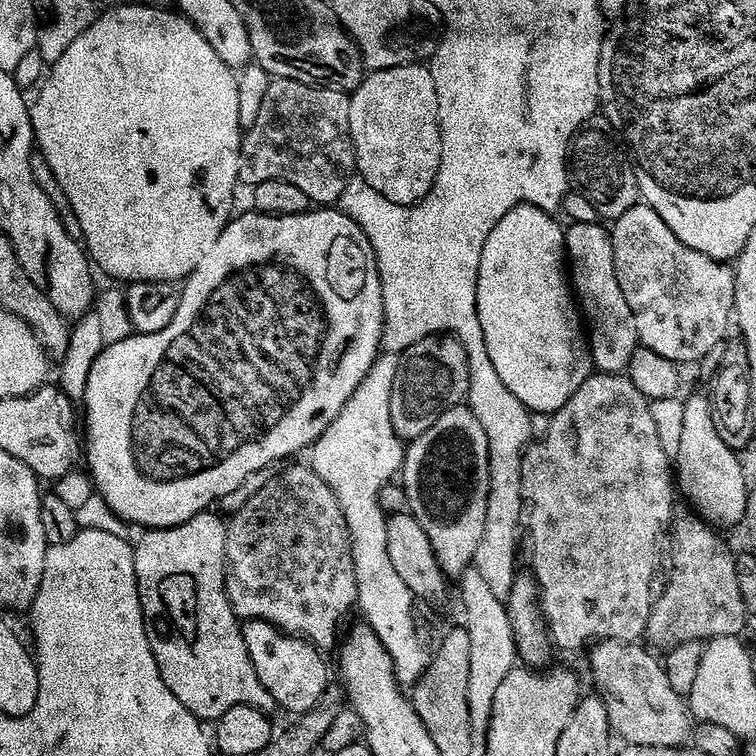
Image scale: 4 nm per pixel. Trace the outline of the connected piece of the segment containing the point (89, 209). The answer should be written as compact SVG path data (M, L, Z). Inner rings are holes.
M138 2L138 3L136 3L136 4L135 4L135 5L134 5L134 6L126 6L126 7L125 7L125 8L113 8L113 9L111 9L111 10L108 10L108 11L105 11L105 12L104 12L104 13L103 13L103 15L101 15L101 16L100 16L100 17L99 17L99 19L97 19L97 21L96 21L96 23L94 23L94 24L92 24L92 25L90 25L90 26L89 26L89 27L88 27L88 28L87 28L87 30L86 30L86 31L85 31L85 32L83 32L83 33L82 33L82 35L80 35L80 36L79 36L79 38L78 38L78 39L76 39L76 40L75 40L75 42L73 42L73 44L72 44L72 45L71 45L71 46L70 46L70 50L66 50L66 54L62 54L62 58L61 58L61 59L60 59L60 61L58 61L58 62L57 62L57 63L56 63L56 64L53 64L53 65L51 65L51 68L50 68L50 71L49 71L49 72L52 72L52 73L50 73L50 74L49 74L49 76L48 76L48 81L46 81L46 82L45 82L45 84L44 84L44 89L42 89L42 90L41 90L41 92L40 92L40 97L38 97L38 98L37 98L37 100L36 100L36 104L35 104L35 100L34 100L34 103L33 103L33 104L32 104L32 105L31 105L31 108L30 108L30 111L31 111L31 113L32 113L32 130L33 130L33 133L34 133L34 140L35 140L35 143L36 143L36 144L37 144L37 145L38 145L38 152L39 152L39 155L40 155L40 152L41 152L41 154L42 154L42 155L44 155L44 160L45 160L45 162L46 162L46 163L48 163L48 168L49 168L49 170L50 170L50 171L52 171L52 176L53 176L53 178L54 178L54 179L56 179L56 184L57 184L57 186L58 186L58 187L60 187L60 189L59 189L59 191L60 191L60 192L61 192L61 193L62 193L62 195L63 195L63 196L64 196L64 197L66 197L66 198L67 198L67 199L68 199L68 201L69 201L69 202L70 202L70 206L71 206L71 207L72 207L72 209L73 209L73 210L74 210L74 214L78 214L78 222L79 222L79 223L80 223L80 225L81 225L81 226L82 226L82 240L83 240L83 243L84 243L84 244L85 244L85 245L86 245L86 251L87 251L87 253L88 253L88 255L89 255L89 257L90 257L90 260L91 260L91 263L92 263L92 264L93 264L93 265L95 265L95 267L96 267L96 268L97 268L97 269L99 269L99 271L100 271L100 268L101 268L101 270L102 270L102 271L104 271L104 272L105 272L105 274L106 274L106 275L108 275L108 276L113 276L113 278L114 278L114 279L116 279L116 280L113 280L113 281L116 281L116 282L124 282L124 281L120 281L120 280L128 280L128 281L127 281L127 282L139 282L139 283L142 283L142 284L167 284L167 283L169 283L169 282L183 282L183 281L185 281L185 280L187 280L187 279L188 279L188 277L189 277L189 276L191 276L191 274L192 274L192 271L193 271L193 270L195 270L195 268L196 268L196 267L197 267L197 266L198 266L198 262L199 262L199 261L200 261L200 259L202 259L202 257L203 257L203 256L204 256L204 254L205 254L205 252L208 252L208 251L210 251L210 250L211 250L211 248L213 248L213 247L214 247L214 246L215 246L215 244L216 244L216 243L217 243L217 242L218 242L218 238L219 238L219 237L220 237L220 236L221 236L221 235L222 235L222 234L223 234L223 233L224 233L224 229L225 229L225 227L226 227L226 219L225 219L225 220L224 220L224 216L223 216L223 214L222 214L222 213L220 213L220 212L224 212L224 211L226 211L226 210L227 210L227 208L228 208L228 199L230 199L230 198L231 198L231 196L232 196L232 180L233 180L233 184L234 184L234 177L235 177L235 176L236 176L236 175L237 175L237 172L238 172L238 169L239 169L239 166L240 166L240 141L241 141L241 139L242 139L242 125L241 125L241 123L240 123L240 103L239 103L239 102L238 102L238 76L237 76L237 73L236 73L236 72L235 72L235 71L234 71L234 69L233 69L233 68L231 68L231 67L230 67L230 66L226 66L226 62L222 62L222 58L218 58L218 54L214 54L214 46L210 46L210 42L206 42L206 38L202 38L202 34L201 34L201 33L200 33L200 31L199 31L199 30L198 30L198 29L197 29L197 28L195 28L195 26L194 26L194 25L193 25L193 24L191 24L191 23L190 23L190 21L189 21L189 20L186 20L186 19L184 19L184 17L183 17L183 16L181 16L181 15L179 15L179 14L177 14L177 13L176 13L176 12L175 12L175 11L172 11L172 10L165 10L165 9L163 9L163 8L146 8L146 7L144 7L144 5L143 5L143 3L140 3L140 2Z

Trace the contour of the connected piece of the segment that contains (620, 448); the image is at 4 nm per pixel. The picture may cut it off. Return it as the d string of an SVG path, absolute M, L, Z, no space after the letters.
M593 374L588 377L562 406L562 410L551 417L552 425L548 428L544 440L537 439L525 451L520 461L522 470L522 490L526 505L526 532L532 535L532 556L536 559L534 579L541 588L541 608L544 619L548 621L549 635L557 649L572 648L575 644L584 644L587 640L624 640L634 644L648 631L648 618L654 607L654 595L648 583L656 576L656 559L660 556L660 539L665 539L670 525L674 520L674 509L677 507L678 488L674 483L674 464L662 450L662 438L658 438L658 426L654 426L652 405L647 398L634 387L631 380L624 374Z

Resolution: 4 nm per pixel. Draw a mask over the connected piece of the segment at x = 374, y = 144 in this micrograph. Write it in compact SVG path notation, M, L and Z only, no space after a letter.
M417 62L404 64L400 68L387 68L381 72L371 73L351 93L350 99L352 105L348 115L348 125L356 147L357 169L365 168L366 171L372 172L373 177L371 176L370 180L372 187L390 202L411 206L425 200L436 184L436 175L440 173L442 162L440 107L431 67Z

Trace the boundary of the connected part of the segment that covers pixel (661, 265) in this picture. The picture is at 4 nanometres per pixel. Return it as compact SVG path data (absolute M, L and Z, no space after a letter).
M643 202L615 221L610 235L618 282L626 294L640 344L681 366L709 359L712 351L725 343L728 324L730 328L734 320L735 271L727 263L690 250Z

